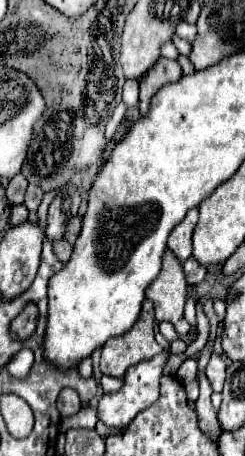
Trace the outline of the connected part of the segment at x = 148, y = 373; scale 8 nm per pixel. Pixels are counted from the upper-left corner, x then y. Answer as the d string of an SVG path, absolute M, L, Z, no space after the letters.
M158 335L158 343L164 347L162 353L158 353L156 357L150 357L150 359L144 359L140 361L138 365L132 365L132 369L128 369L126 377L124 377L124 387L116 393L104 393L100 397L100 403L98 403L98 419L110 427L126 427L128 421L132 421L140 411L148 409L160 395L160 377L164 373L164 367L166 367L166 361L170 357L170 343Z

